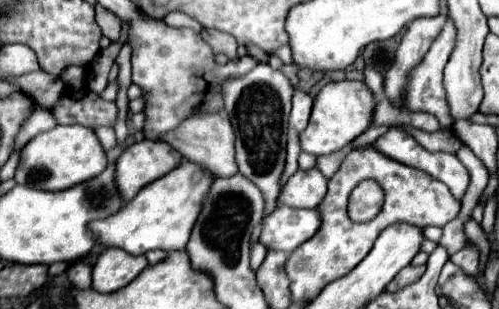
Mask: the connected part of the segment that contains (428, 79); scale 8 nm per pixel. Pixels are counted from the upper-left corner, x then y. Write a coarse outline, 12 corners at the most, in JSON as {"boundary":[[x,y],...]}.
{"boundary":[[447,19],[427,55],[409,71],[405,109],[433,113],[451,127],[443,67],[455,47]]}

